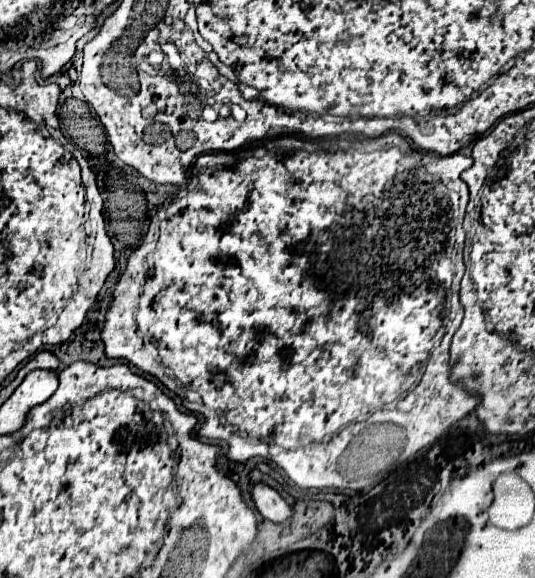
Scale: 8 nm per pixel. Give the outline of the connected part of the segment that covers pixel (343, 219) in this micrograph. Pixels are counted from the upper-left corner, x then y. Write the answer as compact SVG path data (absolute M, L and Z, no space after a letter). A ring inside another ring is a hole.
M386 132L380 138L358 140L358 142L350 142L346 138L290 136L290 138L276 138L274 142L266 142L262 146L254 146L248 150L244 148L234 150L230 154L198 156L194 162L194 168L198 170L196 186L172 198L170 206L166 208L166 218L160 222L156 248L148 254L148 246L154 242L154 234L158 228L158 226L150 226L144 242L136 250L132 250L132 252L138 252L136 264L130 264L130 266L126 264L124 274L120 276L116 288L112 290L112 302L108 306L106 320L100 330L106 358L124 358L136 368L140 368L142 372L150 372L183 401L187 400L184 398L185 391L198 392L203 404L195 402L197 404L190 406L190 410L194 412L202 410L202 416L204 416L204 424L198 428L198 434L202 436L212 434L210 438L218 438L224 442L228 442L228 438L232 436L234 444L238 446L234 448L234 452L228 452L230 458L234 456L234 460L246 460L252 456L266 456L276 464L280 464L280 468L288 474L288 478L304 489L356 488L358 490L358 488L364 488L366 484L374 482L378 476L381 476L381 471L388 471L386 468L394 466L393 462L396 459L393 458L393 461L392 455L400 454L400 460L412 458L420 448L430 446L454 422L462 420L478 406L478 398L480 398L478 394L474 396L472 392L464 390L462 384L450 380L450 345L462 318L460 316L462 306L458 302L458 290L454 288L454 282L460 282L464 274L462 220L468 204L468 186L458 176L470 164L472 164L472 158L462 154L452 154L444 158L429 153L422 154L410 148L410 144L398 132ZM356 144L376 144L376 148L372 152L366 152ZM142 286L143 292L146 292L146 298L150 298L150 305L145 306L143 301L141 302ZM114 296L116 296L116 308L118 310L122 308L120 310L122 314L132 316L130 332L114 330ZM198 404L204 405L205 408L210 409L210 412L221 413L224 424L220 430L212 430L212 432L208 430L208 410L204 412L204 406L198 406ZM226 424L231 424L235 429L238 428L239 432L248 436L246 440L250 440L250 452L242 452L242 440L240 440L242 436L238 436L234 428ZM350 450L356 452L354 460L346 460L346 452Z

